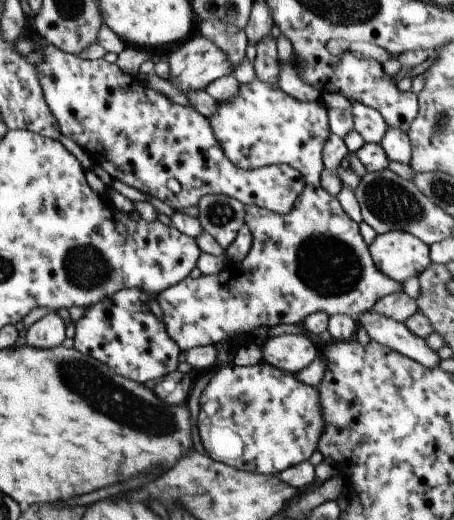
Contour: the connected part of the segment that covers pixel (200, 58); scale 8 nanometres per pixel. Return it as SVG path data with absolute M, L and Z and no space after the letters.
M198 32L169 52L166 60L171 70L169 81L185 94L189 91L204 90L211 82L230 76L235 70L228 54L223 52L217 43L204 38Z

